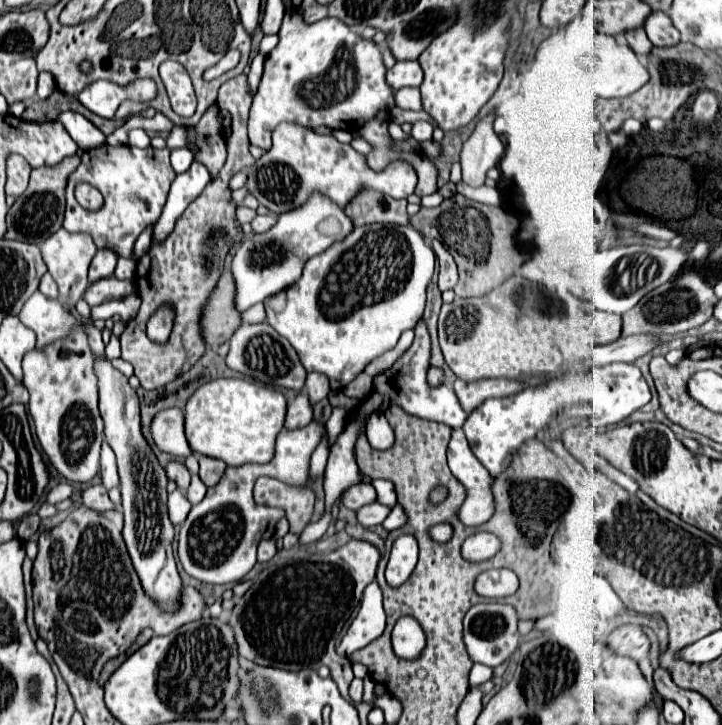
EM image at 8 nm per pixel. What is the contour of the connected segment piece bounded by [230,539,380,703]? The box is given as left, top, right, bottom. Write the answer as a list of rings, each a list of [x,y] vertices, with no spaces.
[[[350,539],[344,547],[328,555],[310,553],[304,559],[270,563],[254,579],[254,585],[252,581],[236,583],[236,597],[246,593],[238,599],[230,617],[240,655],[262,667],[286,671],[300,671],[304,667],[318,669],[320,665],[328,665],[340,695],[352,703],[348,695],[352,667],[336,653],[336,645],[344,623],[360,603],[364,587],[376,577],[378,561],[378,547],[368,541]]]

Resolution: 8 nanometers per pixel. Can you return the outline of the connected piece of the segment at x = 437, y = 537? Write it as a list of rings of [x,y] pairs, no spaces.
[[[438,523],[438,525],[430,527],[428,535],[430,535],[436,543],[448,543],[448,541],[452,539],[452,535],[454,535],[454,529],[452,529],[450,523]]]

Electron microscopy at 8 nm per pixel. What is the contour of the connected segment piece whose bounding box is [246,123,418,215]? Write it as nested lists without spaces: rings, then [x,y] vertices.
[[[282,123],[272,135],[272,149],[266,151],[252,167],[248,167],[248,189],[272,213],[286,213],[302,207],[312,193],[322,193],[338,207],[346,207],[366,189],[380,191],[394,199],[406,199],[414,193],[418,175],[406,161],[392,161],[386,169],[374,171],[366,163],[366,155],[354,151],[350,143],[340,143],[332,135],[320,135],[298,123]]]

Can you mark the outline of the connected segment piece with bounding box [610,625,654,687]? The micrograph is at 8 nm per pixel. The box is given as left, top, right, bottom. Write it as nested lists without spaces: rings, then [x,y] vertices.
[[[622,625],[622,627],[618,627],[610,635],[610,645],[614,647],[616,653],[632,657],[640,665],[640,671],[644,673],[644,677],[648,679],[648,683],[654,687],[654,679],[652,679],[654,669],[652,669],[650,659],[648,659],[650,643],[648,643],[648,639],[646,639],[644,633],[642,635],[638,633],[638,627],[636,625]]]

